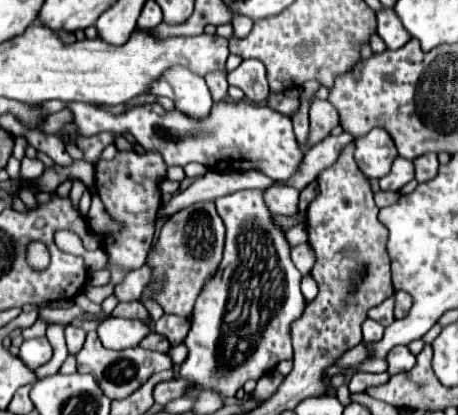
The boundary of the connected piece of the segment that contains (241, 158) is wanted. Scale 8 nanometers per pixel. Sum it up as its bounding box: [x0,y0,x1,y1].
[67,100,303,182]

